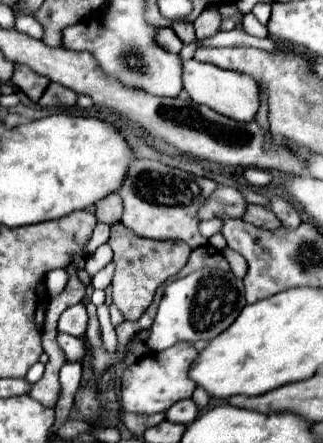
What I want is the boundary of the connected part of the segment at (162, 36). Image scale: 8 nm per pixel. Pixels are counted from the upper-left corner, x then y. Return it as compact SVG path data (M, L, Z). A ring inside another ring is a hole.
M161 28L161 30L157 32L157 42L159 42L165 50L175 52L175 54L179 54L181 48L183 48L183 42L177 38L177 34L175 34L171 28Z

